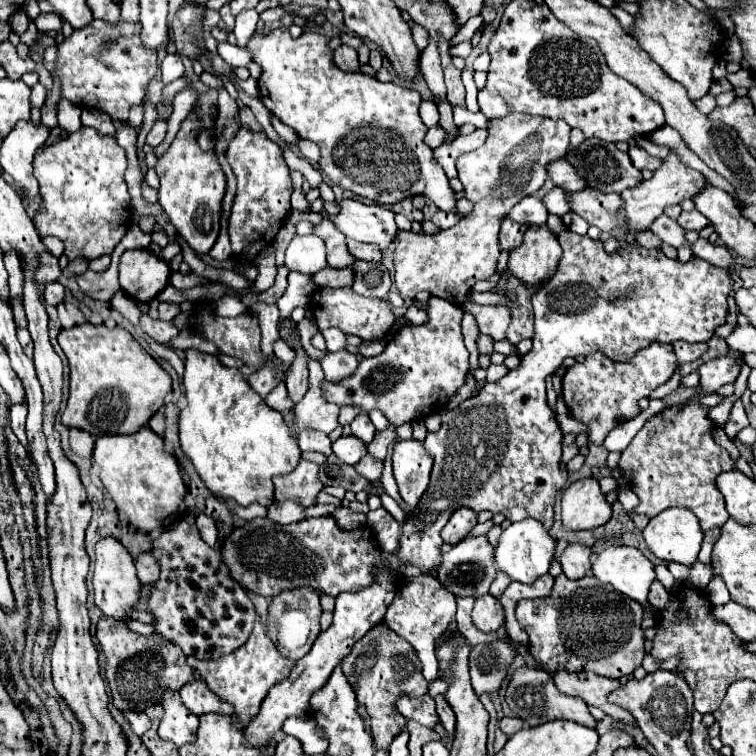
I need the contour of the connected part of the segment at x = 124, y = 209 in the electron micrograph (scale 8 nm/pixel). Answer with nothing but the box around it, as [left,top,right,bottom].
[34,127,132,261]

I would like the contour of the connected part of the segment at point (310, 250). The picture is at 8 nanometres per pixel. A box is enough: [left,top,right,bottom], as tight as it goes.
[286,235,326,275]

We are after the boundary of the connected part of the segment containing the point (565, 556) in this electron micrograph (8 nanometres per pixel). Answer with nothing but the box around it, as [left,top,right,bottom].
[558,543,592,579]

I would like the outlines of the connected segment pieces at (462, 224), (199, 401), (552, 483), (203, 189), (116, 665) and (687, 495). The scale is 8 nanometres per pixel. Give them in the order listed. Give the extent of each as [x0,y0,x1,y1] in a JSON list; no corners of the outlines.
[[394,113,570,341],[178,349,302,507],[244,229,732,751],[156,113,226,255],[96,617,194,713],[618,355,740,533]]

